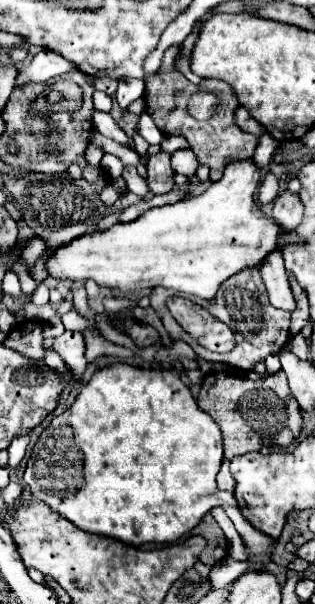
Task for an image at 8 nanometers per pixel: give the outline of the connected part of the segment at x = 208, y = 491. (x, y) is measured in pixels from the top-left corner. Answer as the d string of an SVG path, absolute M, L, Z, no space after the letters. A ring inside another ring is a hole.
M120 362L96 370L92 380L76 396L74 404L50 420L32 450L24 482L34 498L42 500L66 520L76 520L74 524L78 528L134 546L144 542L174 544L188 534L206 512L220 504L240 534L249 556L269 555L274 540L248 524L234 493L222 492L220 496L216 486L220 462L222 432L218 424L198 408L190 388L180 380L176 370L146 370Z

